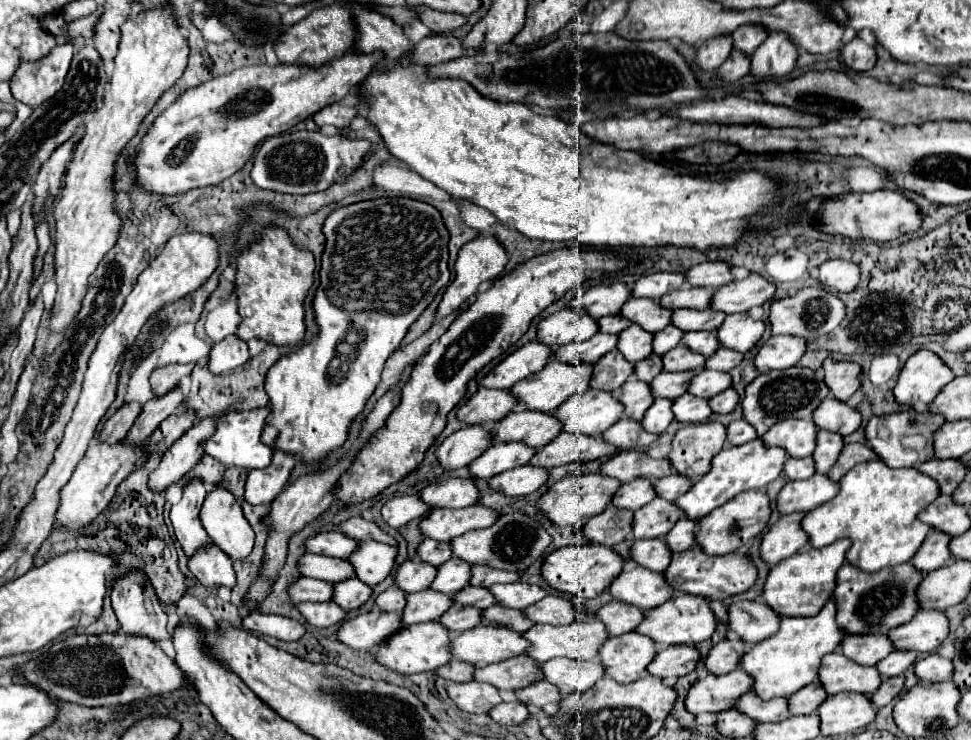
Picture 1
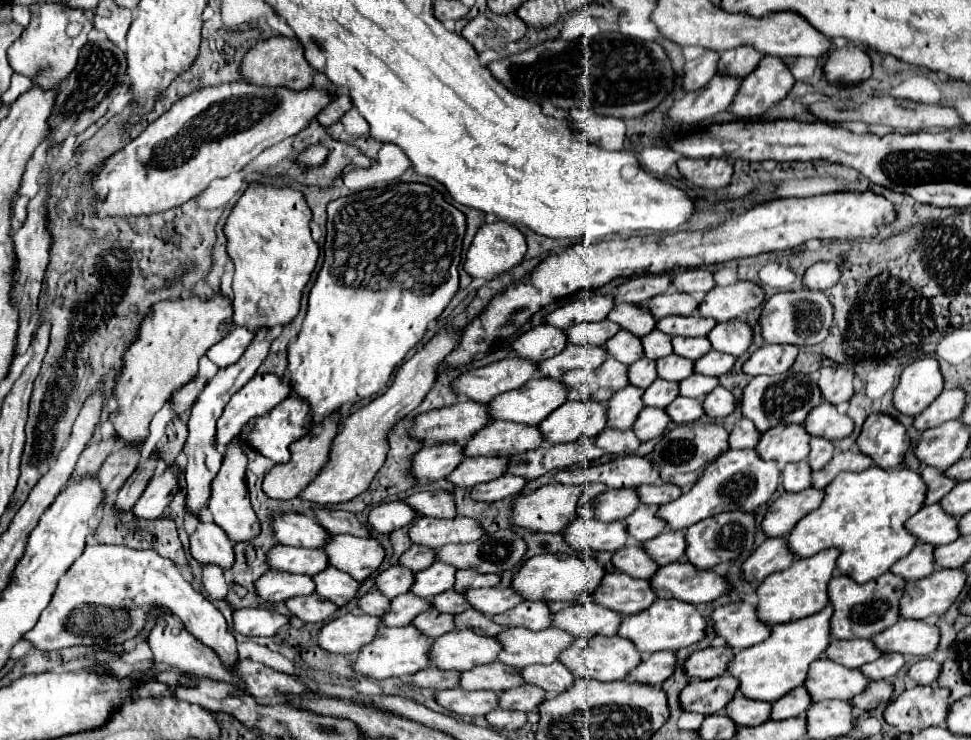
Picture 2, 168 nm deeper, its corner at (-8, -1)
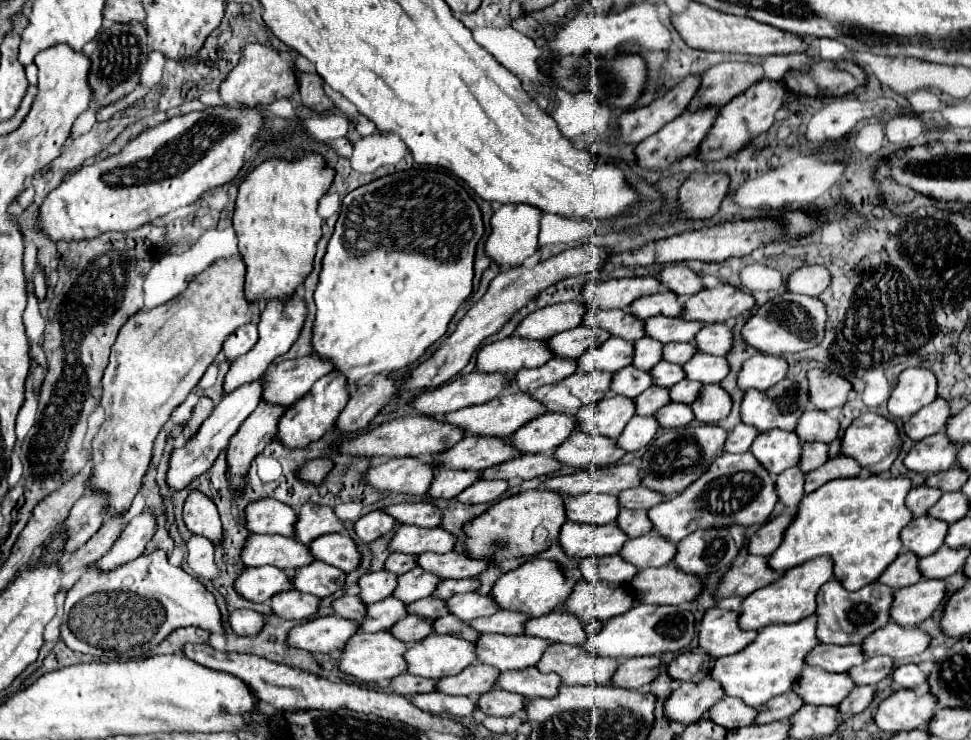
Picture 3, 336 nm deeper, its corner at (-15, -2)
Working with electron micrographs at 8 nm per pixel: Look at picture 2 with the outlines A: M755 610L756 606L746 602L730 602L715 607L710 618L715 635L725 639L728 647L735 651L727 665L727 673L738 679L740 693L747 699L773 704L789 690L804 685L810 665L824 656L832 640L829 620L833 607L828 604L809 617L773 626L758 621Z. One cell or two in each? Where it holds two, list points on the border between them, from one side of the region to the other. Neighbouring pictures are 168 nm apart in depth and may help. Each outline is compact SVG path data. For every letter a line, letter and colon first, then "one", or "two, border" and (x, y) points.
A: two, border (770, 626), (768, 635), (762, 640), (735, 651)

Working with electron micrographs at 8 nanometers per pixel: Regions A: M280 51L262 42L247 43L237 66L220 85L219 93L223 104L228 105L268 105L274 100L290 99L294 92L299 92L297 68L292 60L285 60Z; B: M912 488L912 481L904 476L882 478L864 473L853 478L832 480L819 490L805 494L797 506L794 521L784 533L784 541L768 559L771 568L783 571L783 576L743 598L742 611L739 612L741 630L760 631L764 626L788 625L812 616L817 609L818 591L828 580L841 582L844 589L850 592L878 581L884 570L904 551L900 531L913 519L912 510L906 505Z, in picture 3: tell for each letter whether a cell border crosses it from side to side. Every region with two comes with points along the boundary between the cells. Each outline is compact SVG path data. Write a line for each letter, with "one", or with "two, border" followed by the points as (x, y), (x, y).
A: one
B: two, border (783, 571), (808, 559), (826, 554), (832, 560), (833, 578)

